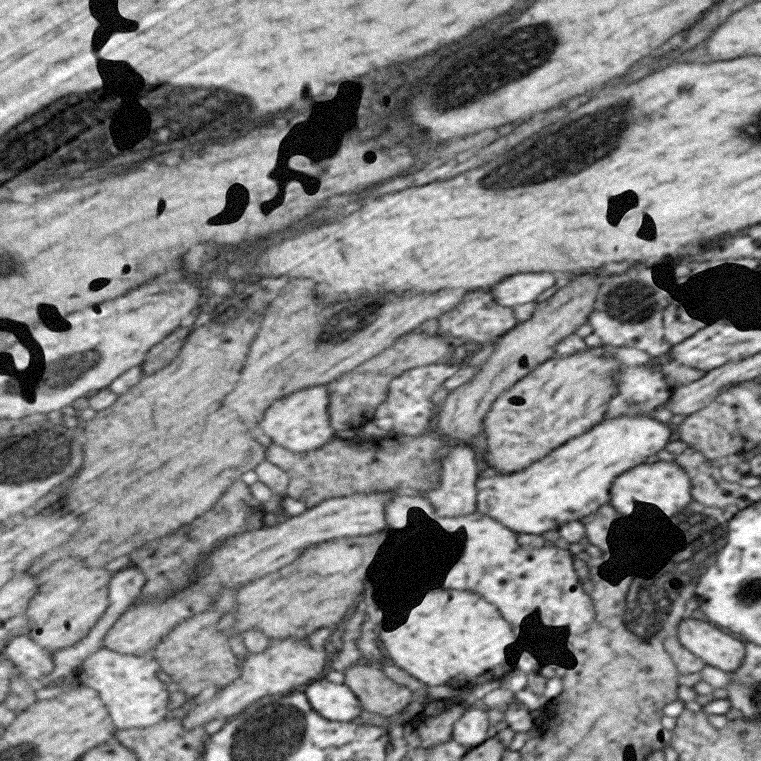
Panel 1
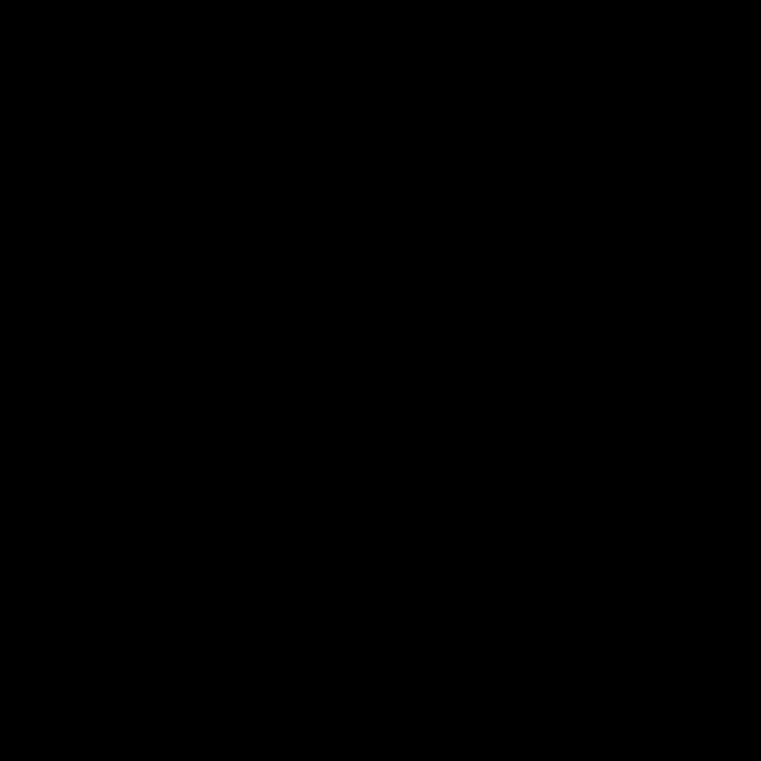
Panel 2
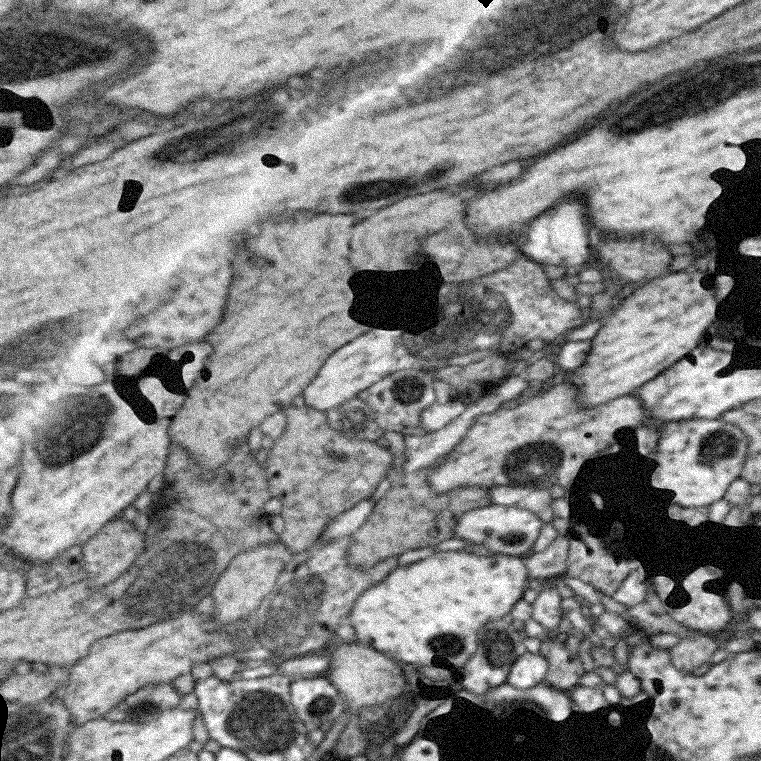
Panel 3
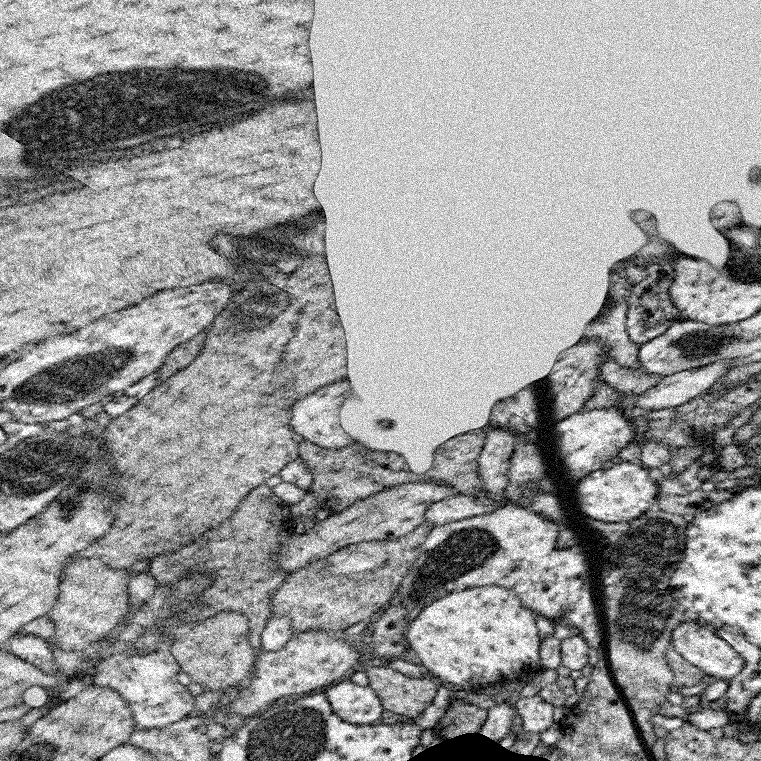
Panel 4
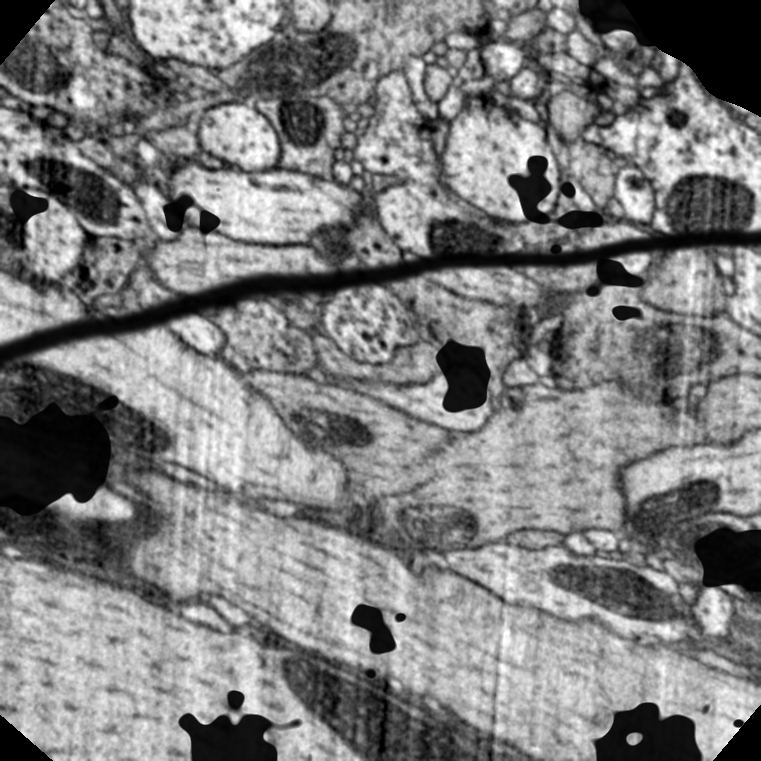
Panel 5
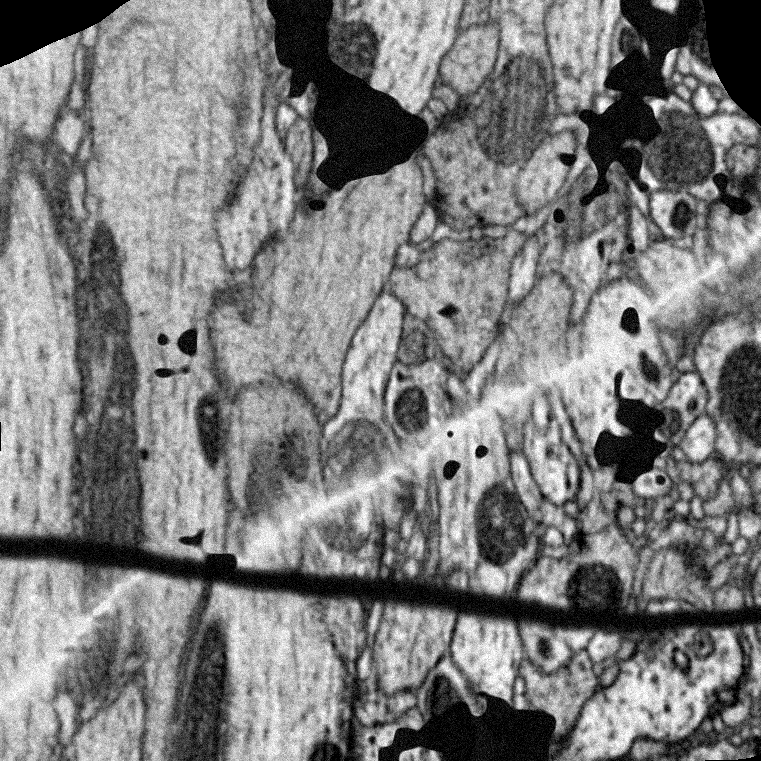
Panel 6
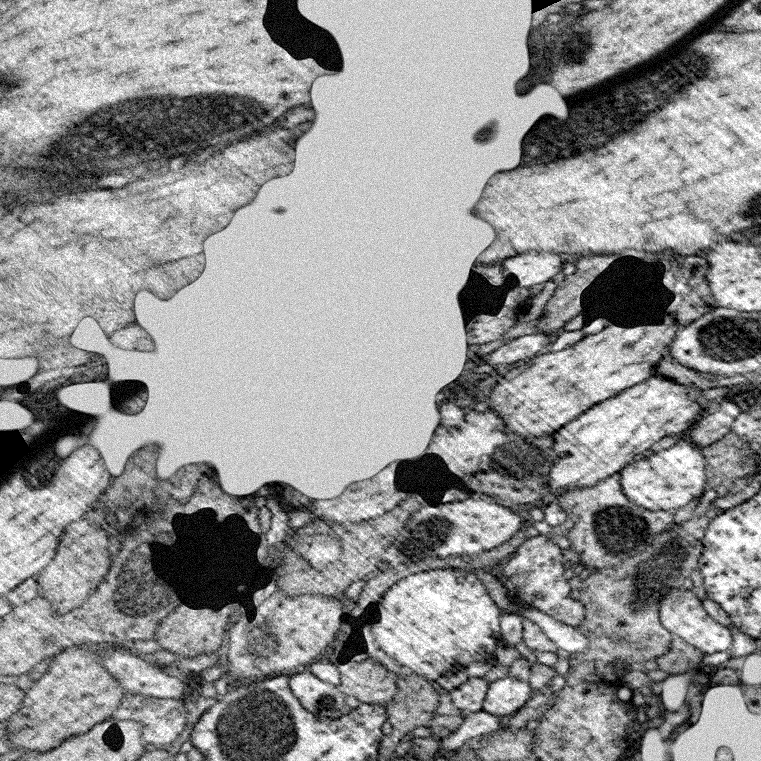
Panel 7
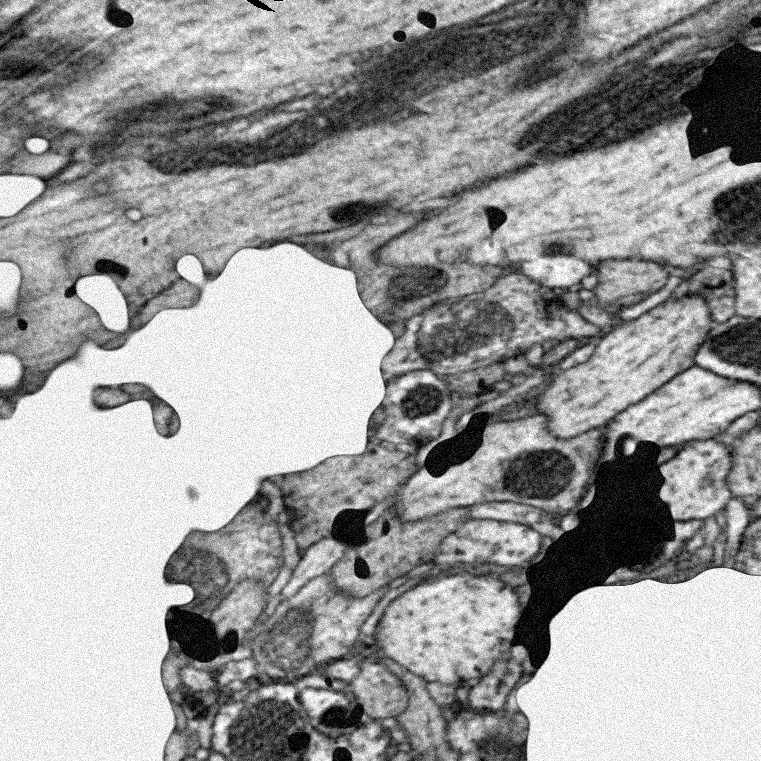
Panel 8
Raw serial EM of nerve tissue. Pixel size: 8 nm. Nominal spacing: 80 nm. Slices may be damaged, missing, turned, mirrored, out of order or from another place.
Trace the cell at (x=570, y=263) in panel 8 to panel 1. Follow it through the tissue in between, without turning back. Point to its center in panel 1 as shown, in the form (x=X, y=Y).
(x=525, y=288)

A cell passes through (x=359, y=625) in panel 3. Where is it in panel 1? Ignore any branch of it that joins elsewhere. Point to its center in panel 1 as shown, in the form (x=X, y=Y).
(x=452, y=638)

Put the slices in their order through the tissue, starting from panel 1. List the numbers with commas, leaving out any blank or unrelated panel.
1, 4, 5, 7, 8, 6, 3

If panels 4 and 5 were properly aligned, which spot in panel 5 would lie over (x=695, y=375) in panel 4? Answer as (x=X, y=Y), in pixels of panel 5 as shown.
(x=114, y=176)

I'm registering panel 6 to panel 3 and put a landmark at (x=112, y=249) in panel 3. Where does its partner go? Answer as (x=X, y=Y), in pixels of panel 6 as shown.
(x=173, y=176)

